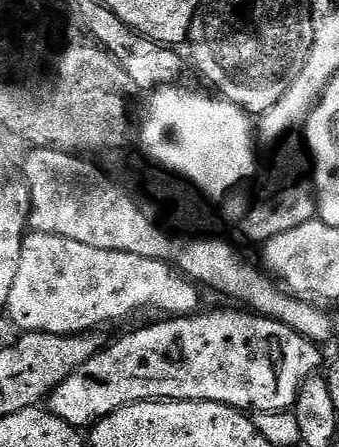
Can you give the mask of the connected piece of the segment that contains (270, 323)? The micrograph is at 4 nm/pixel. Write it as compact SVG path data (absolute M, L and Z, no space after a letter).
M241 310L245 312L205 312L202 311L200 314L194 314L192 316L181 316L178 318L165 318L160 322L162 324L153 324L150 328L137 328L134 332L129 332L126 336L121 336L117 341L110 343L108 346L101 349L100 352L95 353L93 357L89 359L87 363L83 366L79 366L79 370L75 370L75 374L71 374L68 376L65 381L58 386L58 388L49 393L47 397L47 408L48 411L54 412L59 418L63 418L63 422L67 422L70 426L78 430L88 430L93 427L93 425L99 423L103 418L107 418L111 415L115 410L119 410L120 408L126 408L128 404L138 404L139 402L143 402L144 400L206 400L207 402L215 402L216 404L226 404L229 408L236 408L246 414L256 414L259 412L288 412L292 409L293 405L297 403L298 398L301 397L301 389L308 384L309 379L313 376L318 375L322 371L321 369L321 352L316 343L314 341L308 340L303 334L299 334L295 330L291 330L286 324L281 323L280 320L270 320L269 317L263 316L260 314L254 314L249 310Z

